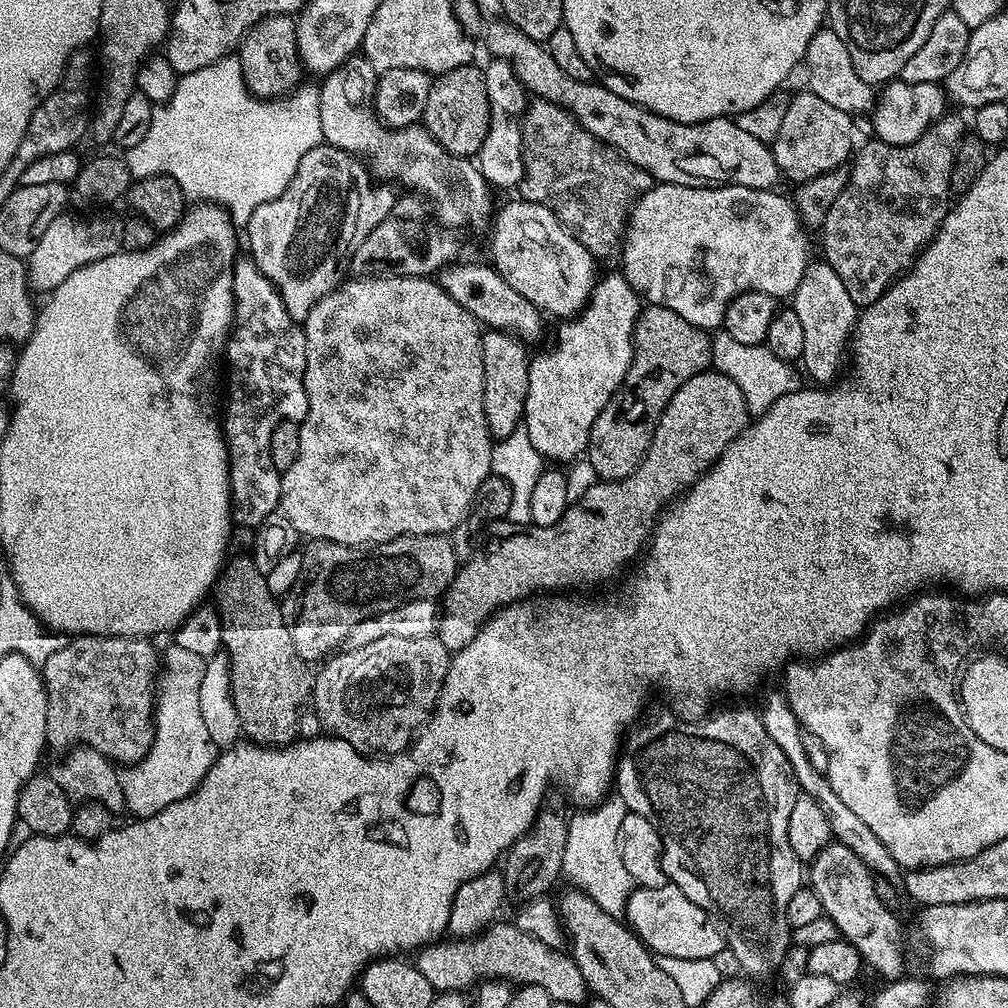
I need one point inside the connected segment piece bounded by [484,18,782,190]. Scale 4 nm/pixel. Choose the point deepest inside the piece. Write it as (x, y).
(715, 152)

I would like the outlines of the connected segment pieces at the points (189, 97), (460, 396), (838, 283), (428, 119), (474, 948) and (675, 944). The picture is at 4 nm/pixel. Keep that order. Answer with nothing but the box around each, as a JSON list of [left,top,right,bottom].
[[123,54,325,226],[279,274,494,548],[790,258,858,386],[422,63,490,158],[415,922,586,1006],[626,882,725,960]]

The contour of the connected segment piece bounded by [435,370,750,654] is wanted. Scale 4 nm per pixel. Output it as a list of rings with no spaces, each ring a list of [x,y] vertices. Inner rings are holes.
[[[709,370],[694,374],[690,382],[682,382],[674,398],[670,398],[666,410],[660,415],[640,467],[621,480],[594,483],[579,501],[569,503],[562,518],[554,522],[554,526],[532,526],[525,530],[511,522],[501,523],[500,536],[494,537],[485,548],[483,545],[457,567],[456,576],[442,597],[440,625],[436,628],[435,635],[442,646],[446,646],[449,654],[462,651],[470,646],[470,642],[474,642],[491,616],[509,604],[527,601],[531,592],[544,592],[547,588],[576,588],[579,584],[604,584],[607,580],[614,579],[627,560],[635,561],[645,551],[665,505],[687,492],[692,483],[716,463],[726,446],[730,446],[730,442],[741,436],[749,423],[746,398],[742,398],[742,390],[738,390],[738,385],[730,382],[726,374]]]

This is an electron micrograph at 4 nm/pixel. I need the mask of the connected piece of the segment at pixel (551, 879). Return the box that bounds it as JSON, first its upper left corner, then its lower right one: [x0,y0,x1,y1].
[502,807,568,899]

